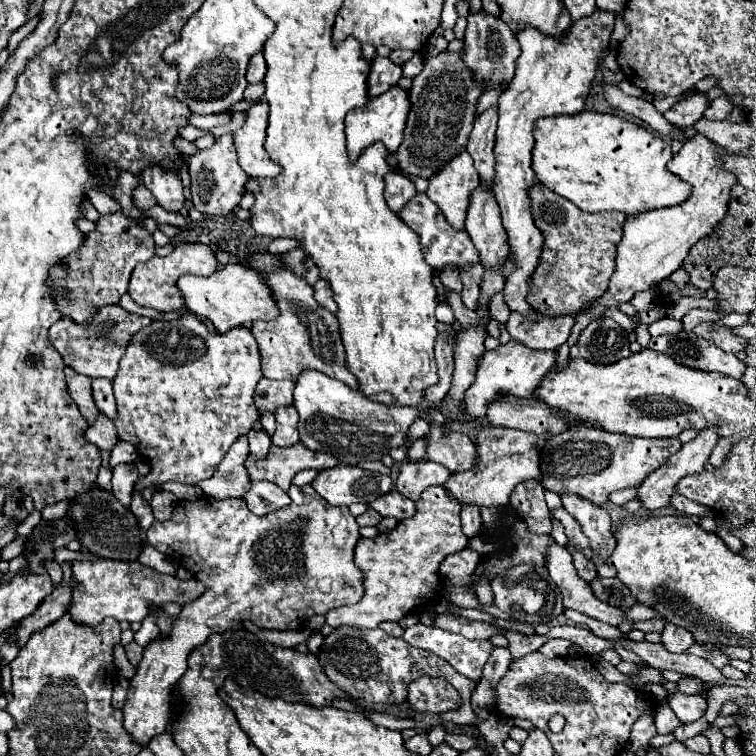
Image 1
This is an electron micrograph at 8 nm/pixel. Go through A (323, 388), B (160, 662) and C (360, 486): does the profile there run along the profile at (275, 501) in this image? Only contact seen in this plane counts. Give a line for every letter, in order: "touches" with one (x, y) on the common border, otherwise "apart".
A: apart
B: touches (270, 512)
C: apart

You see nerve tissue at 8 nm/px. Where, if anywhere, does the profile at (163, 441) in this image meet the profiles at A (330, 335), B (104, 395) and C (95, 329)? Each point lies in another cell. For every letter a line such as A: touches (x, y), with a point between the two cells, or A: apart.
A: touches (258, 351)
B: touches (114, 399)
C: touches (127, 345)

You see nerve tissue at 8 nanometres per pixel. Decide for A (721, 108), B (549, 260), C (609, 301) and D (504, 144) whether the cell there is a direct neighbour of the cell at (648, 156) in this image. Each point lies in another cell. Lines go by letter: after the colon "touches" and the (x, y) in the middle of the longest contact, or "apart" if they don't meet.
A: apart
B: touches (577, 205)
C: touches (673, 203)
D: touches (533, 137)

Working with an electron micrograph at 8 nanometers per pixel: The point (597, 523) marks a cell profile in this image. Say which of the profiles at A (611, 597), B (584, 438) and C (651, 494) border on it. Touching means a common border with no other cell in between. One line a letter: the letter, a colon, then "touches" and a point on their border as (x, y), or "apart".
A: touches (606, 577)
B: touches (582, 497)
C: apart

